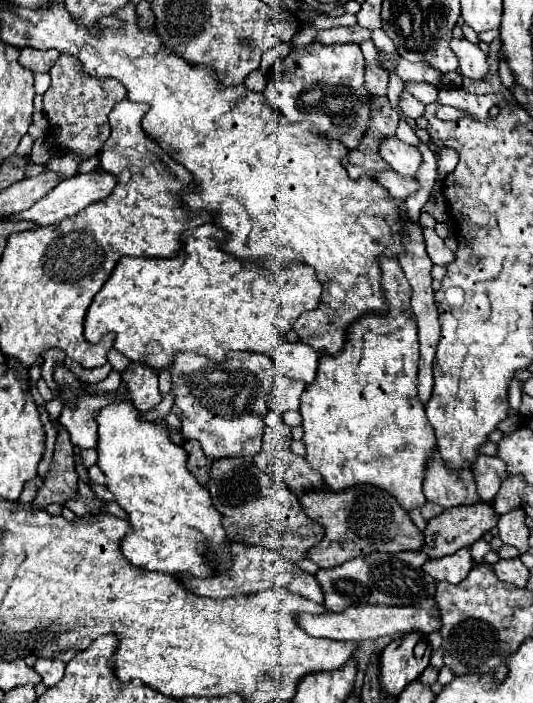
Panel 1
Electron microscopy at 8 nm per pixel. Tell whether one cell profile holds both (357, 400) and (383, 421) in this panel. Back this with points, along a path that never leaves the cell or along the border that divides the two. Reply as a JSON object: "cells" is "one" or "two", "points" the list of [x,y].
{"cells":"one","points":[[376,419]]}

